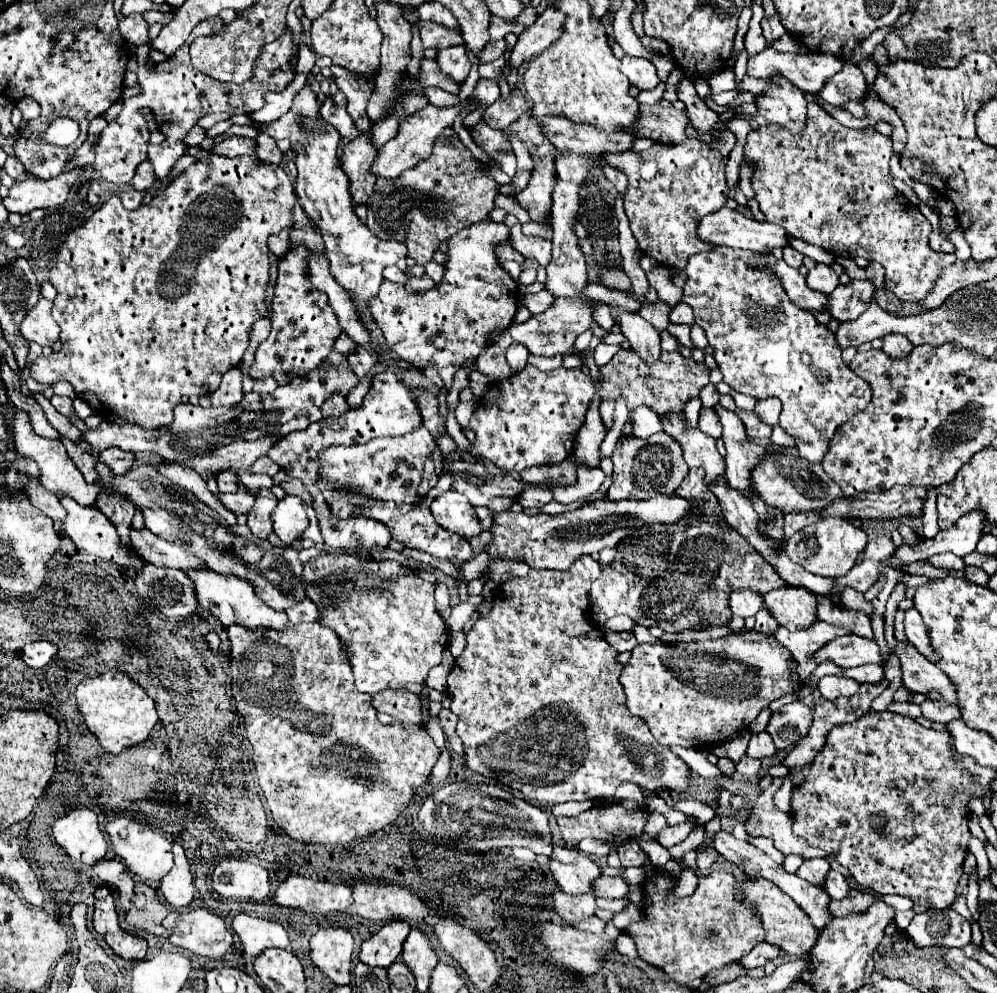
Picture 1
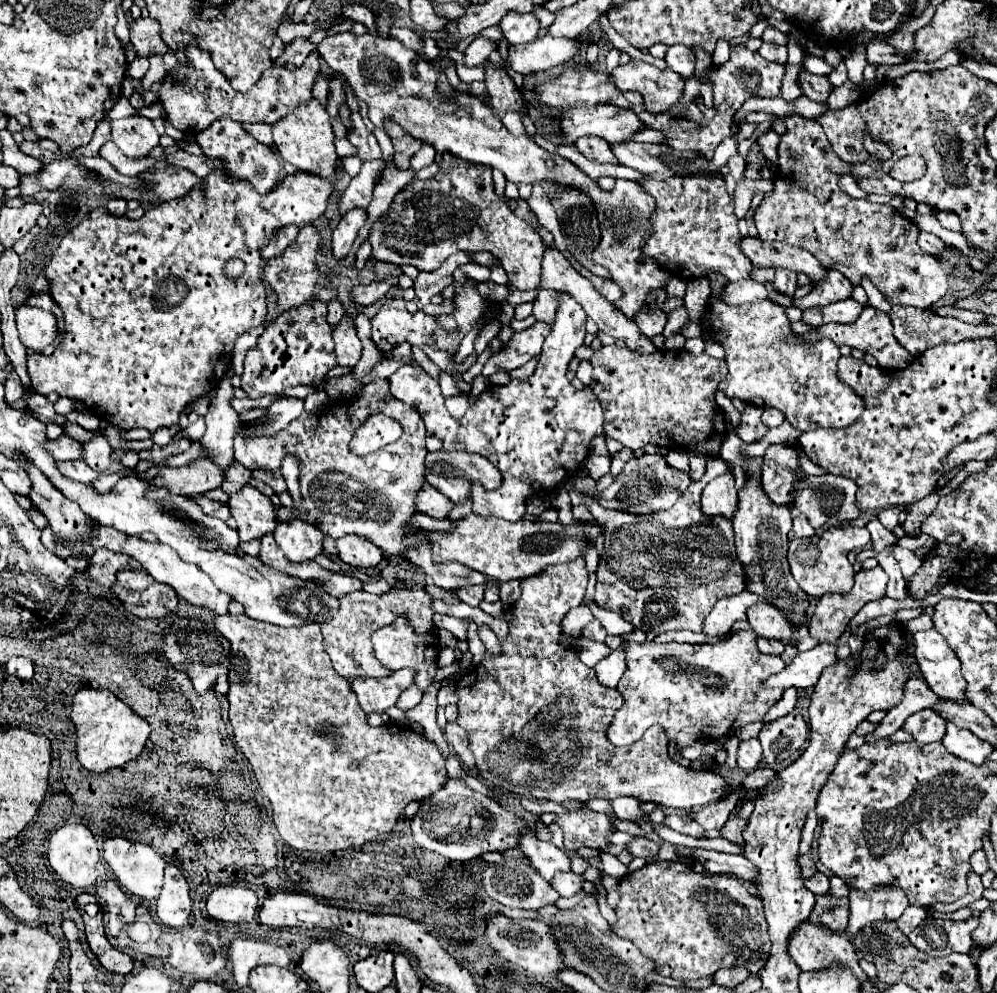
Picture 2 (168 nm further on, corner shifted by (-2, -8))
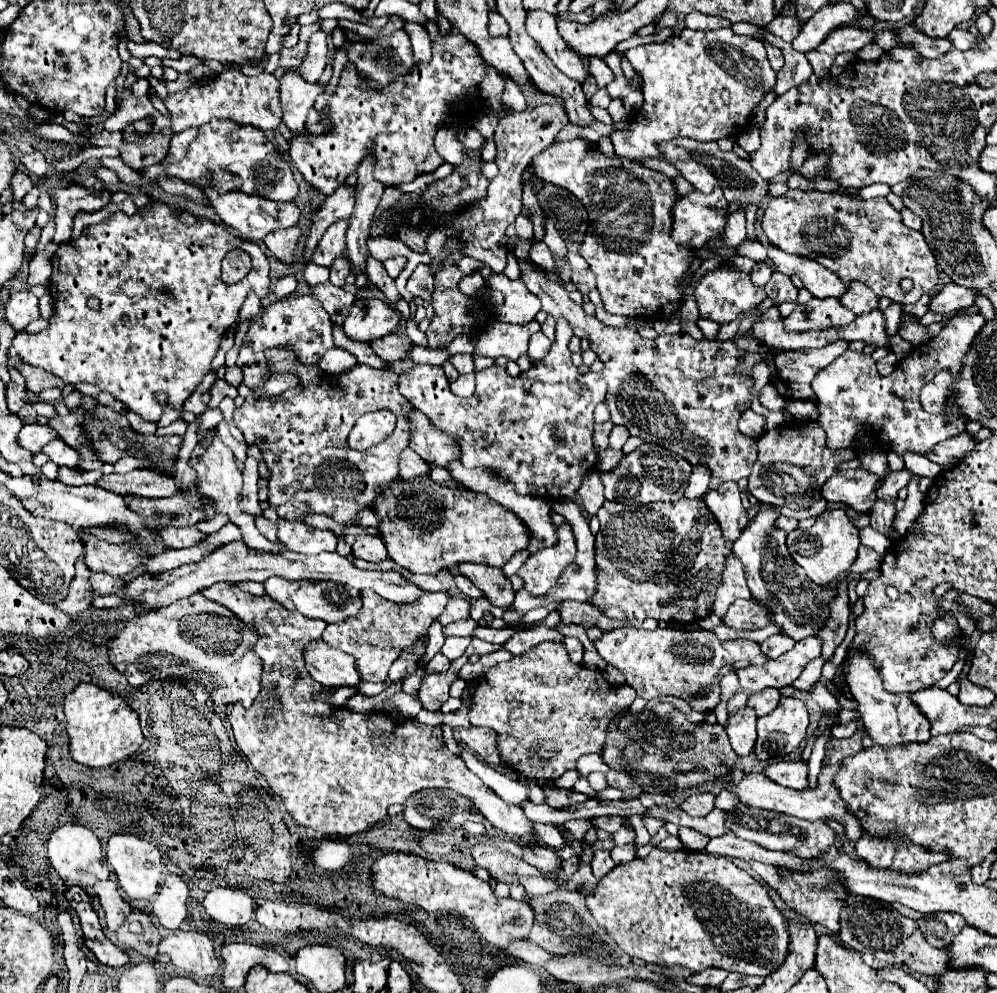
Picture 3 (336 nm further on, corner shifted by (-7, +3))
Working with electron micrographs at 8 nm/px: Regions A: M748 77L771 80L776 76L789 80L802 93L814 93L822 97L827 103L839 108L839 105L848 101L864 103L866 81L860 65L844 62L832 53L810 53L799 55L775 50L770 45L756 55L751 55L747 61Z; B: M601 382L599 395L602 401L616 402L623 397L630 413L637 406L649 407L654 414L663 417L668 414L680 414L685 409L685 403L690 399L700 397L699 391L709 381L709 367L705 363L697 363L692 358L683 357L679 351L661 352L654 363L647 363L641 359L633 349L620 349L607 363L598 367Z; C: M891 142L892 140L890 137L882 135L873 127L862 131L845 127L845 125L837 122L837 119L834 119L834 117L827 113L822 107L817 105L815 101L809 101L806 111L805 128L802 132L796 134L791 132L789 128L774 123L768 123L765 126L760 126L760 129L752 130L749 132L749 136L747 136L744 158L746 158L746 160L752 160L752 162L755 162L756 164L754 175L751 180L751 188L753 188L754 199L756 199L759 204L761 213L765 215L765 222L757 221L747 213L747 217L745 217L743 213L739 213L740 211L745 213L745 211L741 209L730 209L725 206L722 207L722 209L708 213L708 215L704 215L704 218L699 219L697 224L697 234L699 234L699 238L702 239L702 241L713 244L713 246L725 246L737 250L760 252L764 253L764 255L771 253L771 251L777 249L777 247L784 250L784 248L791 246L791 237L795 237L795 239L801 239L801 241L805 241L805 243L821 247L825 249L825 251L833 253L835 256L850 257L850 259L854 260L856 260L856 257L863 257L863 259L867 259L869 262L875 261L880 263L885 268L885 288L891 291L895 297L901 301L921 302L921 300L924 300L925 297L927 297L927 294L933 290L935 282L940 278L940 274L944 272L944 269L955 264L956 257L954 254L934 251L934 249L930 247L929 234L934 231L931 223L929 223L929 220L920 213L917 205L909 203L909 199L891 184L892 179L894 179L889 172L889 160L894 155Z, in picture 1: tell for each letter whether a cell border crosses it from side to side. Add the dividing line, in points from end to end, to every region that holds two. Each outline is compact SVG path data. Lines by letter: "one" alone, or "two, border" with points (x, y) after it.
A: two, border (844, 62), (841, 68), (824, 82), (818, 94)
B: one
C: two, border (765, 222), (777, 222), (791, 236)

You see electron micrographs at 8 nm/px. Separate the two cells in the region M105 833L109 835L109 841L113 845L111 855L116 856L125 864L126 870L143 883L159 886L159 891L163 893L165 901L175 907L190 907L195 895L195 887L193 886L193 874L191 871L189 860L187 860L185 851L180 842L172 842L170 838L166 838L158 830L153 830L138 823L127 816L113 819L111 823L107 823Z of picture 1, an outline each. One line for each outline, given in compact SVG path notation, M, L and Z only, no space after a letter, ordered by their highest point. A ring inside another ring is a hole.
M127 816L113 819L111 823L107 823L105 833L109 835L109 841L113 845L111 855L116 856L125 864L126 870L143 883L157 885L165 875L174 867L174 860L172 855L172 840L166 838L158 830L153 830L138 823Z
M172 842L172 855L174 867L164 879L161 879L160 883L157 883L157 886L171 907L175 909L190 907L195 895L194 877L180 842Z

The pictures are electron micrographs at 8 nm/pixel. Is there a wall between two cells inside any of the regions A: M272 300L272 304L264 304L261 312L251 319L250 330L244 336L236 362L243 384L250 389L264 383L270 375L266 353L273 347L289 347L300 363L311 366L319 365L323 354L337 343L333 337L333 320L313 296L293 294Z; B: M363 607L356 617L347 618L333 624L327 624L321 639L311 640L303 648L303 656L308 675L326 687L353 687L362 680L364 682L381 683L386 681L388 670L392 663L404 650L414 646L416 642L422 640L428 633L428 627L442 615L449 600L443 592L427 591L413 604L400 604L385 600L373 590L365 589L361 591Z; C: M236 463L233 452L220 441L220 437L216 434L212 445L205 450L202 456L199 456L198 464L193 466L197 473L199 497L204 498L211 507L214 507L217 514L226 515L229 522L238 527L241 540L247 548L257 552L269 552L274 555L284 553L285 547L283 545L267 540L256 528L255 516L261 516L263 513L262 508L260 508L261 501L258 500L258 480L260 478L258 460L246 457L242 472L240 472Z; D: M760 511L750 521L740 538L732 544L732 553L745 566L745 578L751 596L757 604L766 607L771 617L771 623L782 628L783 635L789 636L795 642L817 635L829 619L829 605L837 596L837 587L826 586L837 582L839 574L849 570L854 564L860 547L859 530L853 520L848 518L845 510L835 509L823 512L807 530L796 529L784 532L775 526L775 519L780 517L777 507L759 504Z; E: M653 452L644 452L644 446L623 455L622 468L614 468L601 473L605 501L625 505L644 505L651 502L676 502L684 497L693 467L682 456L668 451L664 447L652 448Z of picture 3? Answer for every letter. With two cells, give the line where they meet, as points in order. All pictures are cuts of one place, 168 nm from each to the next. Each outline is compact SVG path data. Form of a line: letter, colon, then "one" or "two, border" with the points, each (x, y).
A: one
B: two, border (321, 639), (345, 651), (354, 661), (354, 667), (362, 679)
C: two, border (241, 472), (242, 481), (238, 491), (238, 505), (254, 517)
D: two, border (787, 533), (785, 536), (785, 546), (789, 555), (814, 583), (825, 585)
E: one

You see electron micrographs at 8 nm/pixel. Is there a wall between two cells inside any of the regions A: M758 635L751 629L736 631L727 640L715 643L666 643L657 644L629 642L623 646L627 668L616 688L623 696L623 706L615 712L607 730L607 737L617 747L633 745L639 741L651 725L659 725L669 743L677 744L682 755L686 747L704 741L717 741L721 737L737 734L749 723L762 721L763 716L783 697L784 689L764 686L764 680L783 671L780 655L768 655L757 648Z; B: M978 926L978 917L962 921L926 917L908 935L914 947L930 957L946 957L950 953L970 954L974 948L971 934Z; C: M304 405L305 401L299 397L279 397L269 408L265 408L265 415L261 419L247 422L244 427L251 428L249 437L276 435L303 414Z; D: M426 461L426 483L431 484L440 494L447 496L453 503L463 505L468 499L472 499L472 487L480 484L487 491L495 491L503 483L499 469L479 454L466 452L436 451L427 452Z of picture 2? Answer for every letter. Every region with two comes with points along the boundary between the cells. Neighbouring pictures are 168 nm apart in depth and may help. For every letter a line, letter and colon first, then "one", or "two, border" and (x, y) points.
A: one
B: one
C: one
D: one

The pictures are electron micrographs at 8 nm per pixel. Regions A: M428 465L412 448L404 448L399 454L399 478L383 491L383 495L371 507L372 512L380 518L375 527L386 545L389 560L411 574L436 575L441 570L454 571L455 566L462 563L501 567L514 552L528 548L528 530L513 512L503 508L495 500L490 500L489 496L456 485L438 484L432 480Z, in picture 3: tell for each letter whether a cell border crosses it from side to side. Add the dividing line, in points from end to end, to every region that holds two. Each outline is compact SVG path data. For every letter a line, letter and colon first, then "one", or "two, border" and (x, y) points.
A: two, border (429, 475), (410, 479), (399, 478)

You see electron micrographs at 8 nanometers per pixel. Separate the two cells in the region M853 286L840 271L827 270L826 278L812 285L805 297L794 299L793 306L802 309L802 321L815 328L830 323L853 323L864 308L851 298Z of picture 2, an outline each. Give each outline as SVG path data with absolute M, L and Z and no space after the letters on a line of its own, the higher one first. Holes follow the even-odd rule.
M827 270L826 278L812 285L813 289L805 297L794 299L793 306L806 310L850 299L853 286L845 275L840 274L840 271Z
M844 299L823 307L810 307L803 310L803 322L815 328L830 323L848 324L853 323L863 312L864 306L855 299Z

